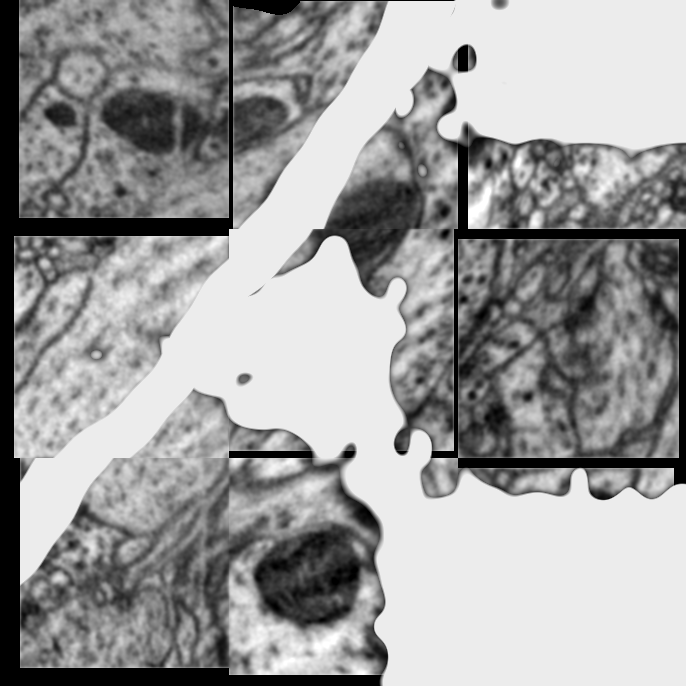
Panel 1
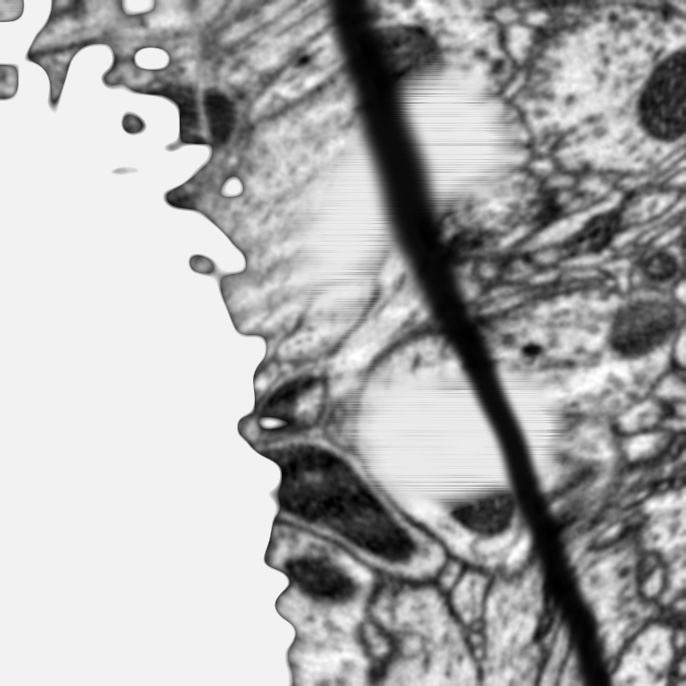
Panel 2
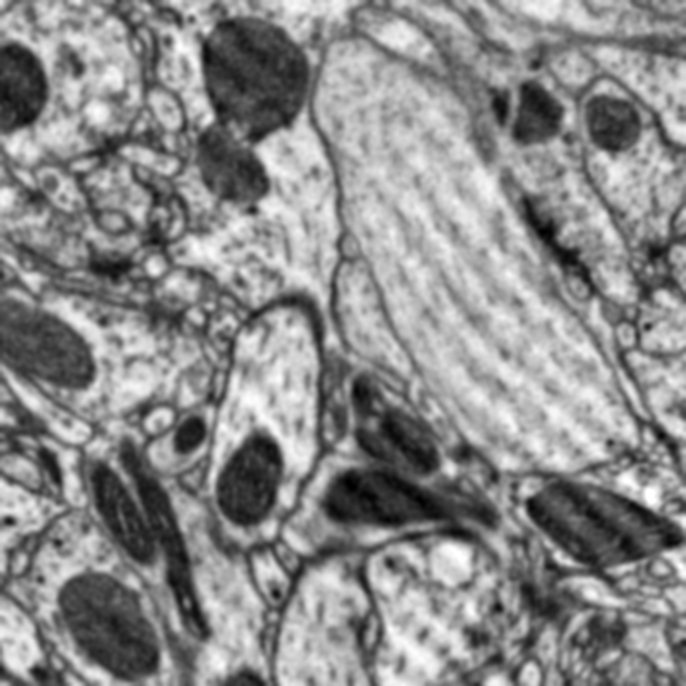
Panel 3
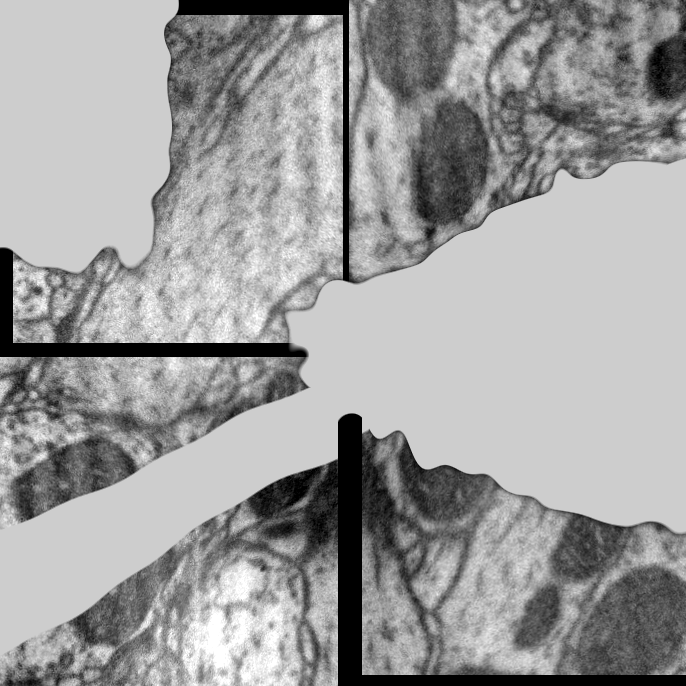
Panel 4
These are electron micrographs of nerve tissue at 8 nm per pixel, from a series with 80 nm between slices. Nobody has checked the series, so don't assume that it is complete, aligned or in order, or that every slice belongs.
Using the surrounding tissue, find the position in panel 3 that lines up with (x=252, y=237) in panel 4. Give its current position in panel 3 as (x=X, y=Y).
(x=415, y=241)

